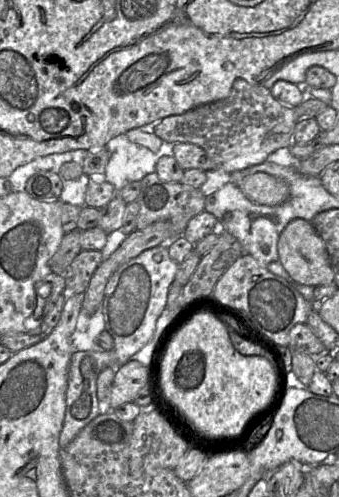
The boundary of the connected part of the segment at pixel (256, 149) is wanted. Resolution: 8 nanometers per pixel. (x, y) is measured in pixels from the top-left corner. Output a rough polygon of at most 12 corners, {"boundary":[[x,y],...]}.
{"boundary":[[237,79],[154,134],[233,173],[290,147],[294,107]]}

